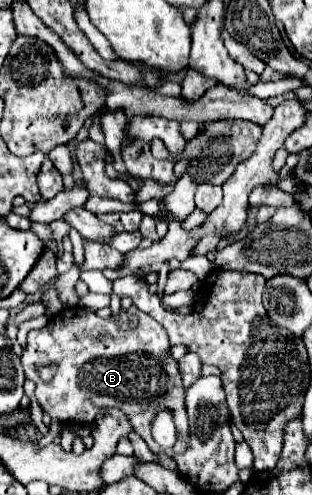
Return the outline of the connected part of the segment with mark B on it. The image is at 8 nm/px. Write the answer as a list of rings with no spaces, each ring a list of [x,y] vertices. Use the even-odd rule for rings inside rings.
[[[134,305],[128,311],[120,309],[118,315],[120,317],[116,319],[100,319],[96,313],[82,307],[62,309],[46,327],[28,333],[26,347],[20,355],[24,373],[36,383],[36,401],[52,421],[88,425],[96,419],[100,409],[114,407],[128,417],[132,429],[154,449],[154,453],[176,457],[186,451],[188,419],[184,407],[184,385],[178,361],[170,355],[172,345],[168,343],[168,335],[158,321]],[[130,315],[138,315],[138,329],[128,329]],[[52,361],[58,363],[58,371],[50,383],[44,383],[38,377],[36,367]],[[158,407],[170,407],[170,411],[174,411],[176,445],[172,449],[158,449],[150,435],[150,423],[158,413]]]

